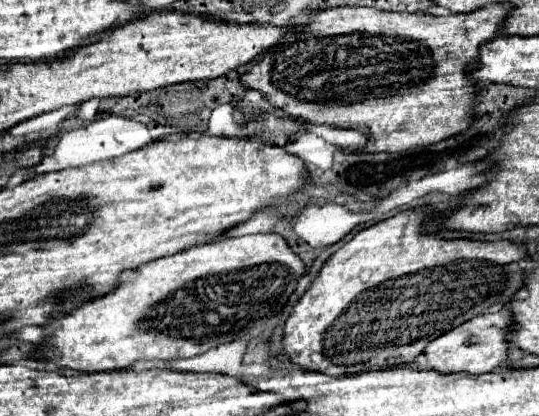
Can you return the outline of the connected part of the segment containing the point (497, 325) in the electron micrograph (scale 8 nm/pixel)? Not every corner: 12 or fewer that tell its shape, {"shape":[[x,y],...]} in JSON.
{"shape":[[506,307],[426,345],[428,369],[490,373],[506,361]]}

